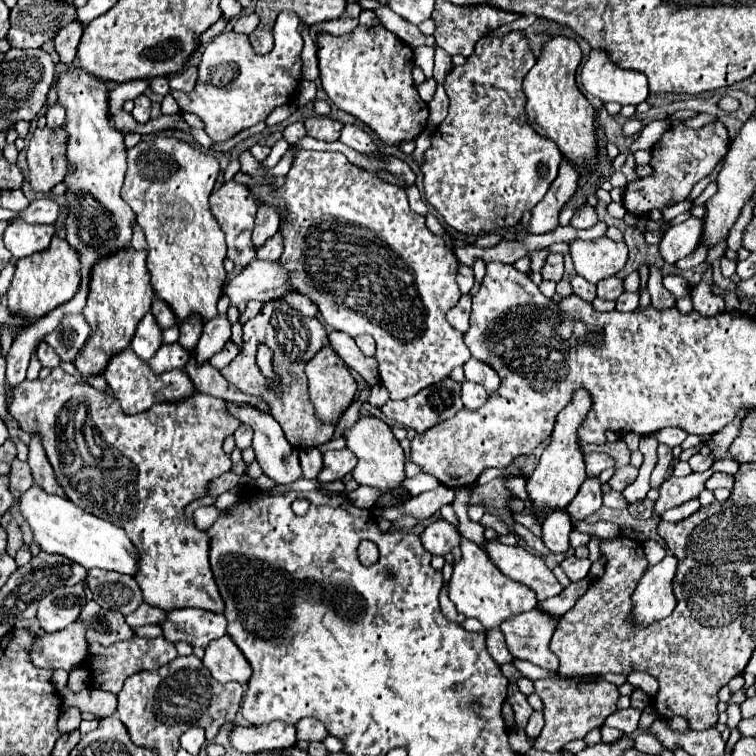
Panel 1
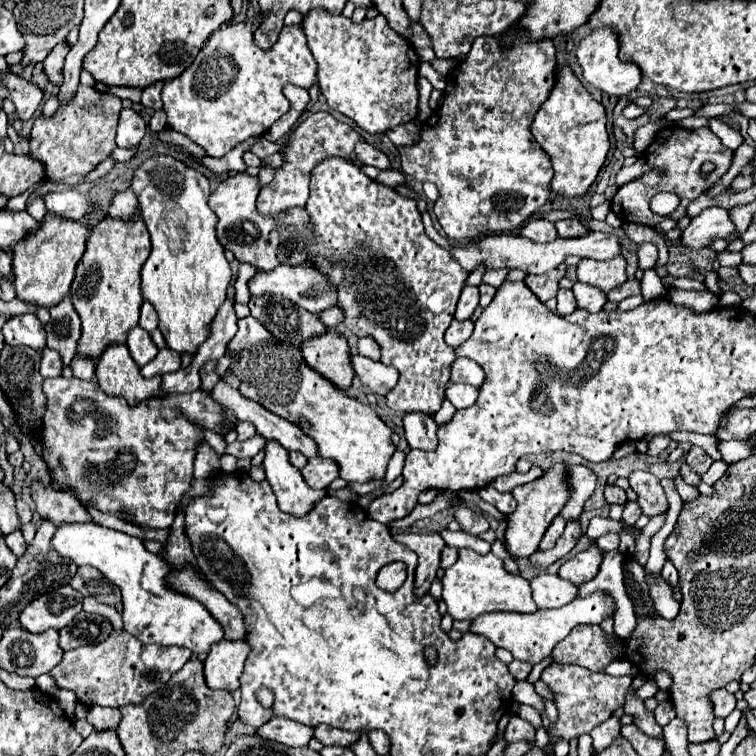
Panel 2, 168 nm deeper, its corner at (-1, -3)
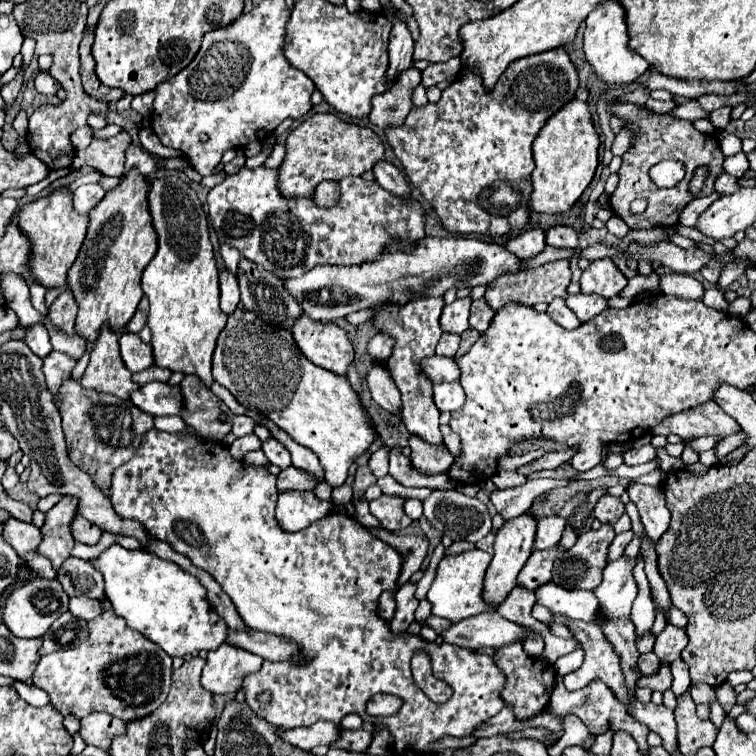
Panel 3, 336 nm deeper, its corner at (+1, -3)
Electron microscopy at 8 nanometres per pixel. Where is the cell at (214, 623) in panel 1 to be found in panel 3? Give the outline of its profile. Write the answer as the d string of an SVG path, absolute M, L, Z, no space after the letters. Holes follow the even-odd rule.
M113 544L97 558L91 558L91 564L105 578L105 596L113 604L115 614L123 616L131 630L141 632L147 640L161 646L171 658L201 650L209 652L225 642L225 620L207 602L205 588L199 580L181 570L177 564L141 548L127 550L119 544Z

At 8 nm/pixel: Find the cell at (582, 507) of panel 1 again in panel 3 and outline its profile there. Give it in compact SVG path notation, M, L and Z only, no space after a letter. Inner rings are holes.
M553 546L551 550L533 550L531 558L525 562L517 576L517 582L529 590L535 590L539 584L547 584L551 580L553 562L565 554L567 550L561 546Z

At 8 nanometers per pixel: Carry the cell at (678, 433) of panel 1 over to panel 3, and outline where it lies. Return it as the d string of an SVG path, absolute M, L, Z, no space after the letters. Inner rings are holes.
M645 444L645 446L641 446L641 448L631 448L631 450L627 450L625 456L623 456L623 460L625 460L625 464L633 466L633 464L649 462L649 460L653 460L655 456L657 456L655 446L653 446L653 444Z

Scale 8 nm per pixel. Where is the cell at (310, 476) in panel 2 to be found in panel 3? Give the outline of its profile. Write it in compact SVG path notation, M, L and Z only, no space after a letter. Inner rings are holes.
M287 468L281 470L277 476L277 490L315 490L315 486L319 484L319 480L307 472L303 472L301 468Z

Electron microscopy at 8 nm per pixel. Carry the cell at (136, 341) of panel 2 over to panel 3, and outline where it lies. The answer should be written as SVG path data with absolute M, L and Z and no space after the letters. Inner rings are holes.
M123 332L119 338L121 344L121 358L131 372L141 372L153 364L153 348L145 344L139 334Z

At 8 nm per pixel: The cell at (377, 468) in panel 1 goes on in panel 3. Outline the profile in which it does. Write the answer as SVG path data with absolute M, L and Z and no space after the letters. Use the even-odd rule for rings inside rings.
M237 308L237 312L229 316L227 326L219 334L217 348L213 354L213 378L221 386L225 386L237 398L237 402L243 404L247 410L253 410L271 418L293 440L297 440L305 448L311 448L321 460L321 466L325 470L325 482L333 488L341 486L347 480L347 470L355 464L359 456L367 454L369 446L377 438L373 420L365 412L357 392L351 388L347 378L311 364L301 354L289 330L271 328L263 324L263 320L259 320L249 310Z

